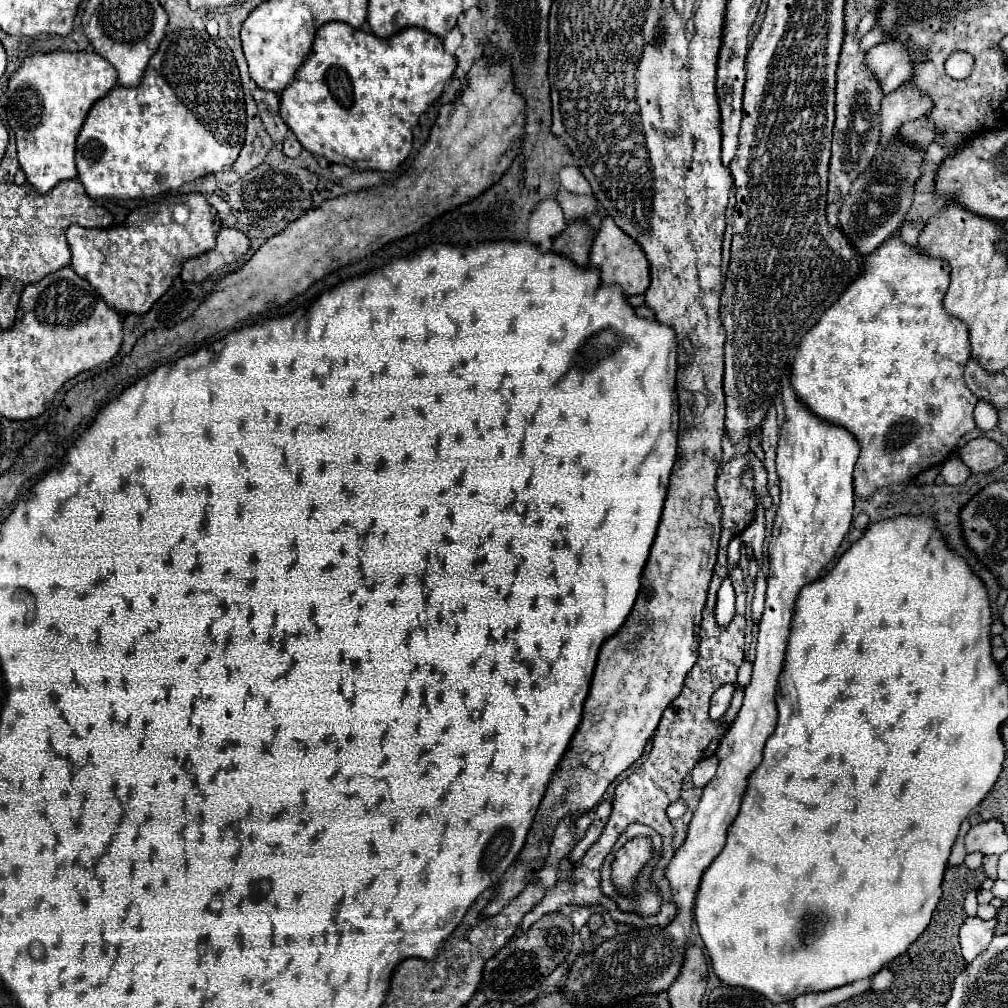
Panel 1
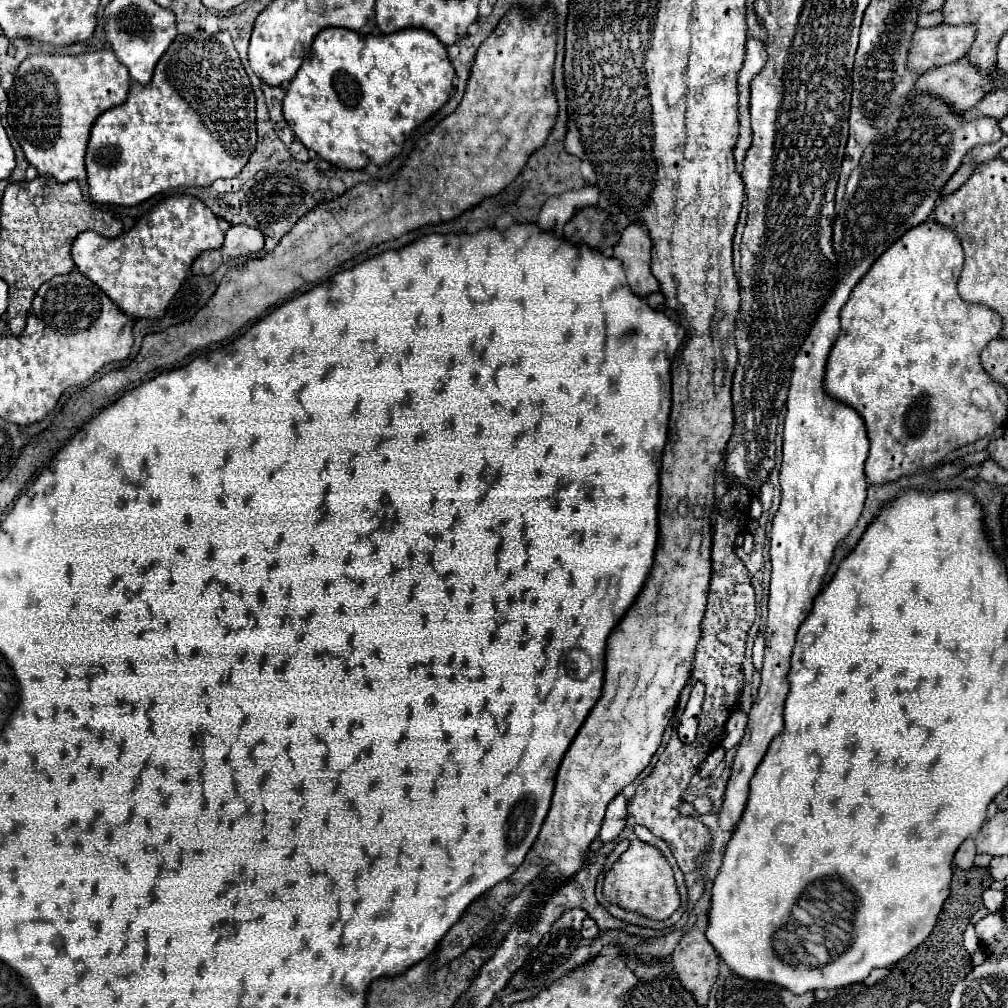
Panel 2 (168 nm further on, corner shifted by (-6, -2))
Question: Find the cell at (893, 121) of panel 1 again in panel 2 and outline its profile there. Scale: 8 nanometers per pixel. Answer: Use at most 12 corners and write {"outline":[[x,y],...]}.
{"outline":[[966,60],[926,72],[914,94],[944,100],[964,114],[996,89],[994,74]]}

